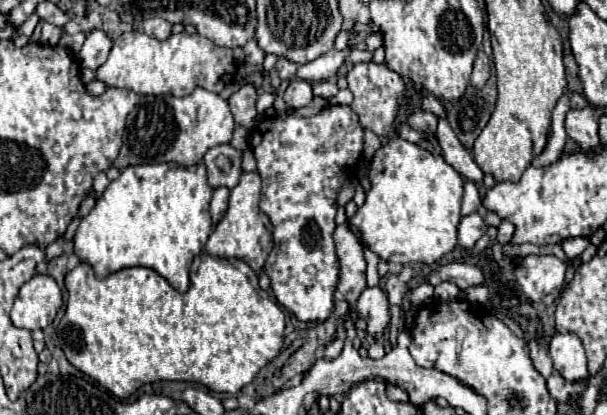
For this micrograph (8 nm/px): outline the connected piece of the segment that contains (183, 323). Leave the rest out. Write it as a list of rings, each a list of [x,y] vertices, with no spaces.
[[[206,252],[198,254],[190,266],[190,290],[180,294],[174,290],[160,274],[156,274],[150,268],[124,268],[114,274],[110,274],[104,280],[98,280],[88,264],[78,264],[72,272],[66,274],[66,288],[68,288],[68,302],[66,302],[66,314],[58,326],[58,336],[60,336],[60,346],[72,366],[76,366],[80,372],[88,374],[90,378],[98,380],[104,388],[112,390],[118,398],[128,398],[132,396],[142,384],[148,382],[158,382],[158,380],[186,380],[186,382],[200,382],[208,386],[212,392],[222,392],[222,394],[236,394],[242,386],[250,384],[254,376],[258,374],[260,368],[264,368],[272,358],[280,354],[282,342],[284,342],[284,312],[282,308],[270,298],[266,290],[258,286],[258,274],[240,258],[216,258]]]

